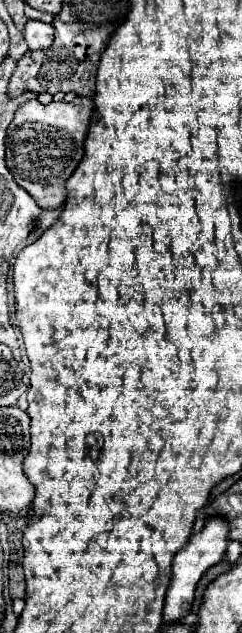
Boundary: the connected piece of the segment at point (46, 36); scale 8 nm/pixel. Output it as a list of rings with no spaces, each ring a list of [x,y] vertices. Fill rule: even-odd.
[[[27,21],[25,33],[23,33],[29,49],[49,49],[53,43],[53,27],[39,23],[39,21]]]

